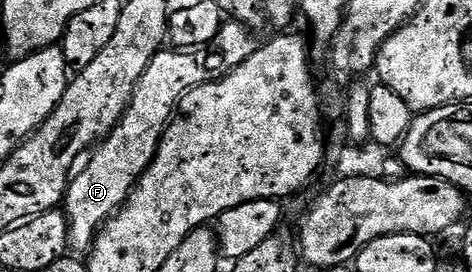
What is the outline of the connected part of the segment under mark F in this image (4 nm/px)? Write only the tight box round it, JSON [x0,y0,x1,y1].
[62,22,258,253]

